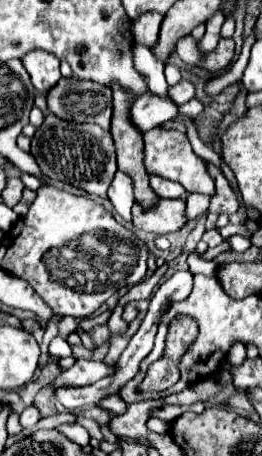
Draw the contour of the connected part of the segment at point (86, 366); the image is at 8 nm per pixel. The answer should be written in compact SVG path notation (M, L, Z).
M76 360L76 364L68 370L64 370L54 382L52 388L58 386L86 386L94 384L100 378L112 376L116 372L116 364L106 362L92 362L92 360Z

